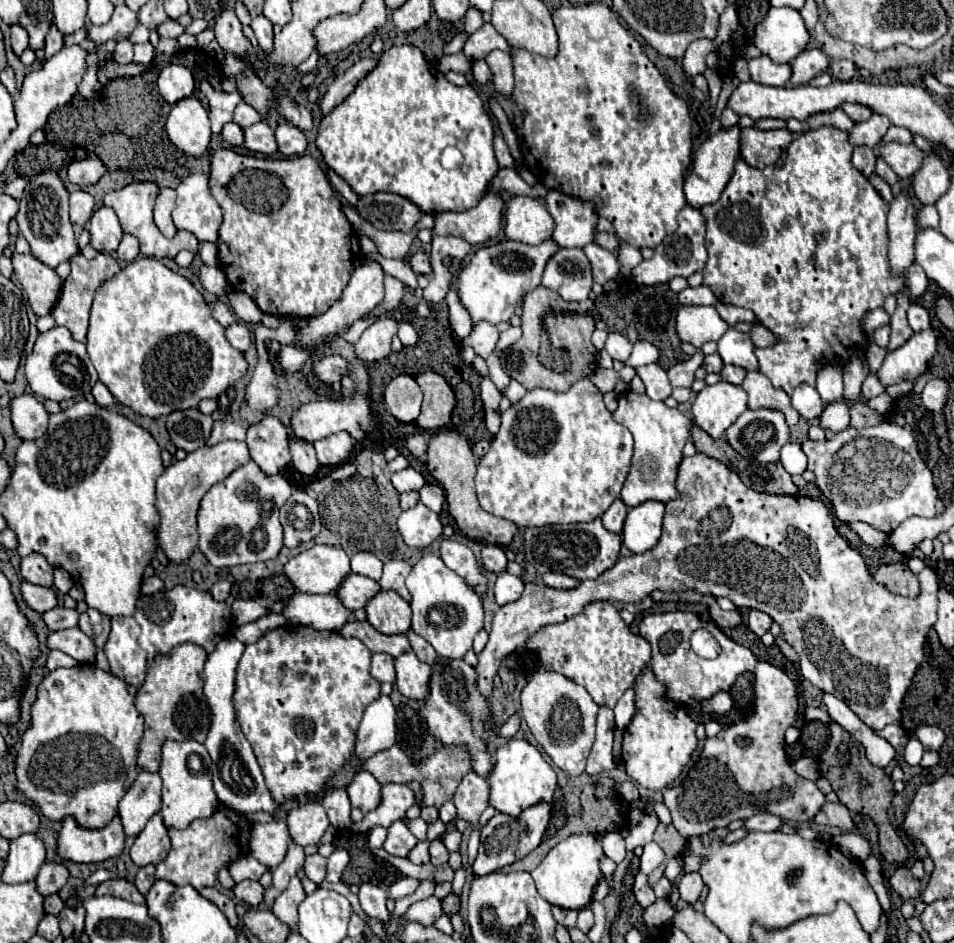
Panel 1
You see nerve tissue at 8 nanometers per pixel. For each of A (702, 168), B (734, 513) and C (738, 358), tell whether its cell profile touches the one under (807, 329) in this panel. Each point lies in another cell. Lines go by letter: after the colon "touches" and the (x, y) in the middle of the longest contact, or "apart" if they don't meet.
A: touches (724, 186)
B: apart
C: touches (757, 358)

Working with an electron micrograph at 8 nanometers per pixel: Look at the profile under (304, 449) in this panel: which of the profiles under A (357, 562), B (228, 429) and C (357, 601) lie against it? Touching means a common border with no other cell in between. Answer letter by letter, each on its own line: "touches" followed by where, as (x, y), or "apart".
A: apart
B: apart
C: apart

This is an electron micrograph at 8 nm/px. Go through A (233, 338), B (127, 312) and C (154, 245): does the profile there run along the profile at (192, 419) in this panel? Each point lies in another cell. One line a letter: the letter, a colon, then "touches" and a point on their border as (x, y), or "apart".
A: apart
B: touches (181, 409)
C: apart

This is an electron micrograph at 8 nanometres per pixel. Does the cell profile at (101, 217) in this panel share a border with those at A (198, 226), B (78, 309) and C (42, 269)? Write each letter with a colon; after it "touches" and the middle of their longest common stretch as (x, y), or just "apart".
A: apart
B: touches (107, 252)
C: apart

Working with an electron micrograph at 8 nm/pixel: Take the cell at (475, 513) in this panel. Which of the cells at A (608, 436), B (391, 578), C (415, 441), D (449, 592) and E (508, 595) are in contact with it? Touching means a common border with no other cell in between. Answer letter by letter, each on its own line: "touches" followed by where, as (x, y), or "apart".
A: touches (485, 509)
B: apart
C: touches (426, 448)
D: apart
E: apart

